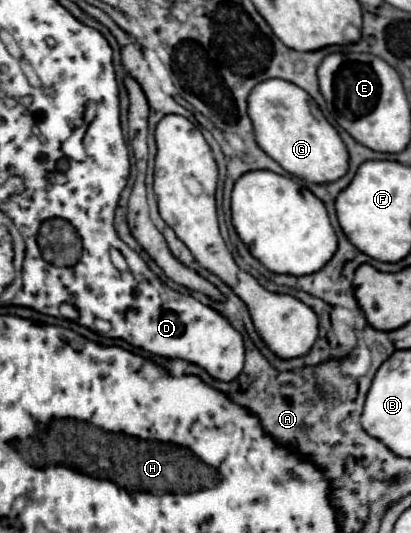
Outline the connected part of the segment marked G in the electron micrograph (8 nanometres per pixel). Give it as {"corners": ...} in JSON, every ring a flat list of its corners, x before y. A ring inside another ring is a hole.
{"corners":[[270,78,256,84,248,96,248,116,254,126,256,144,276,160,288,174,312,184,338,180,348,170,348,152,336,128,314,112,312,98,288,80]]}

